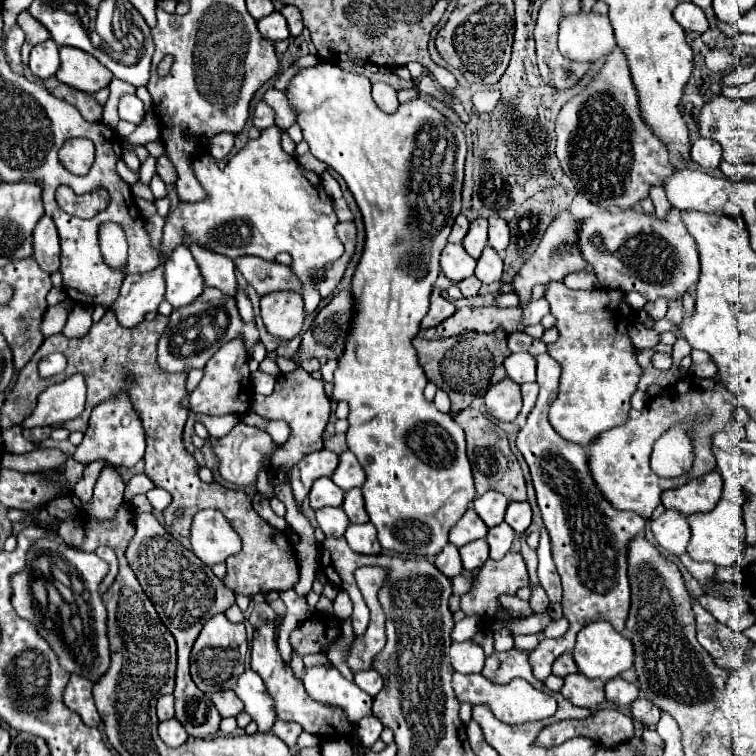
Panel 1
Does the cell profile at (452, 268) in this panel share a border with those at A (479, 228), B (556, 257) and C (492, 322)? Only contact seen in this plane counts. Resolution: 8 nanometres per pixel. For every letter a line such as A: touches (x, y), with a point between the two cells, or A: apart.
A: touches (467, 252)
B: apart
C: apart

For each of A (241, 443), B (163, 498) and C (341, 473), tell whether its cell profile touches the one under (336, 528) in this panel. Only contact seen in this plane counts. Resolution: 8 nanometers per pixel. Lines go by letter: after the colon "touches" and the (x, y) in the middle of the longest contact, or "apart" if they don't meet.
A: apart
B: apart
C: apart

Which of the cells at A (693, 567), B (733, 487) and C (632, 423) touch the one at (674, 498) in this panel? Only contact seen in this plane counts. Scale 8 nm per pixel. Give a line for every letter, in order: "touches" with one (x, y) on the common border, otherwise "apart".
A: apart
B: touches (721, 490)
C: touches (684, 483)

